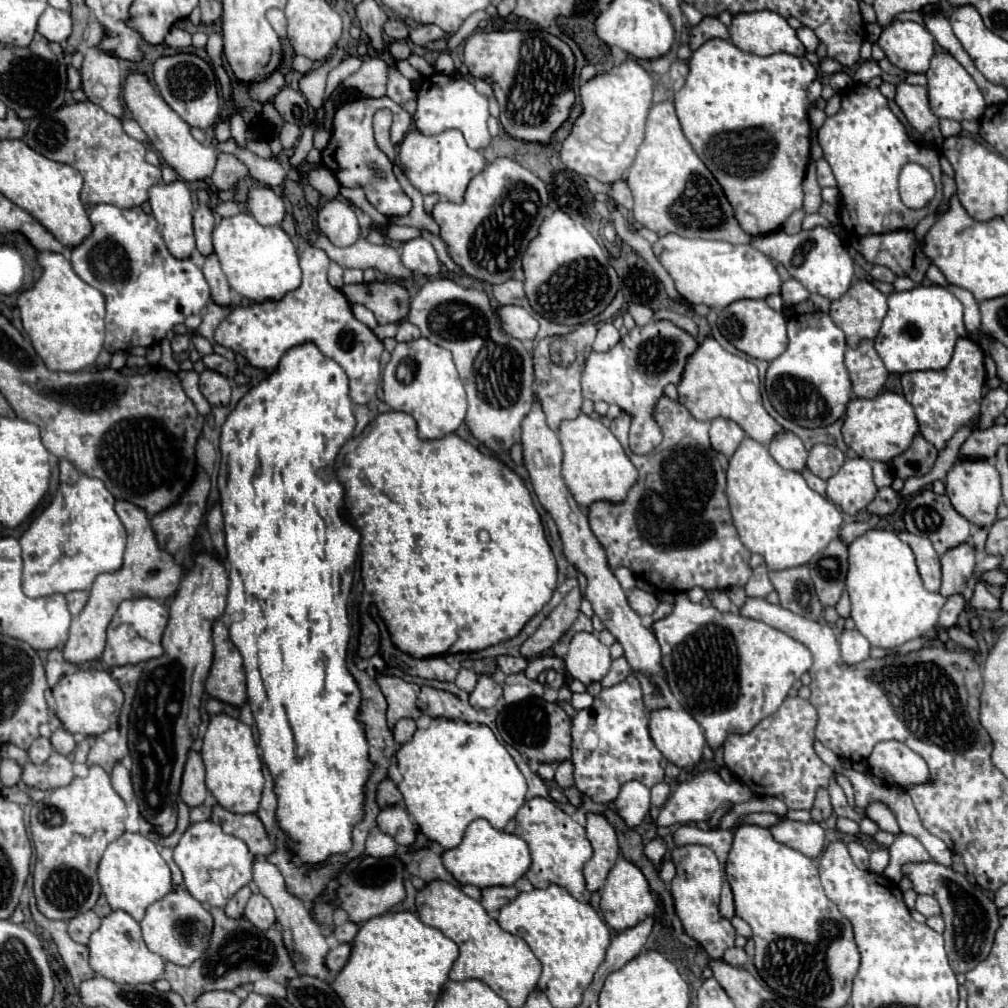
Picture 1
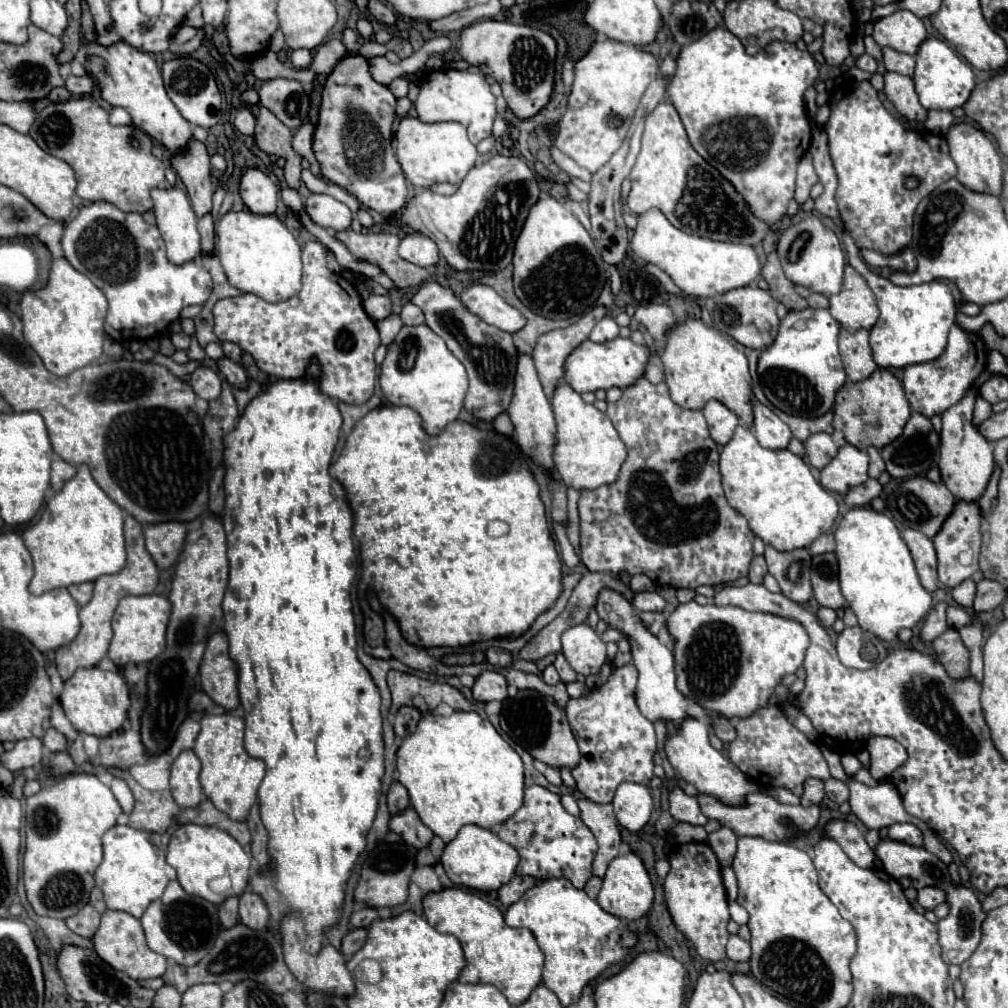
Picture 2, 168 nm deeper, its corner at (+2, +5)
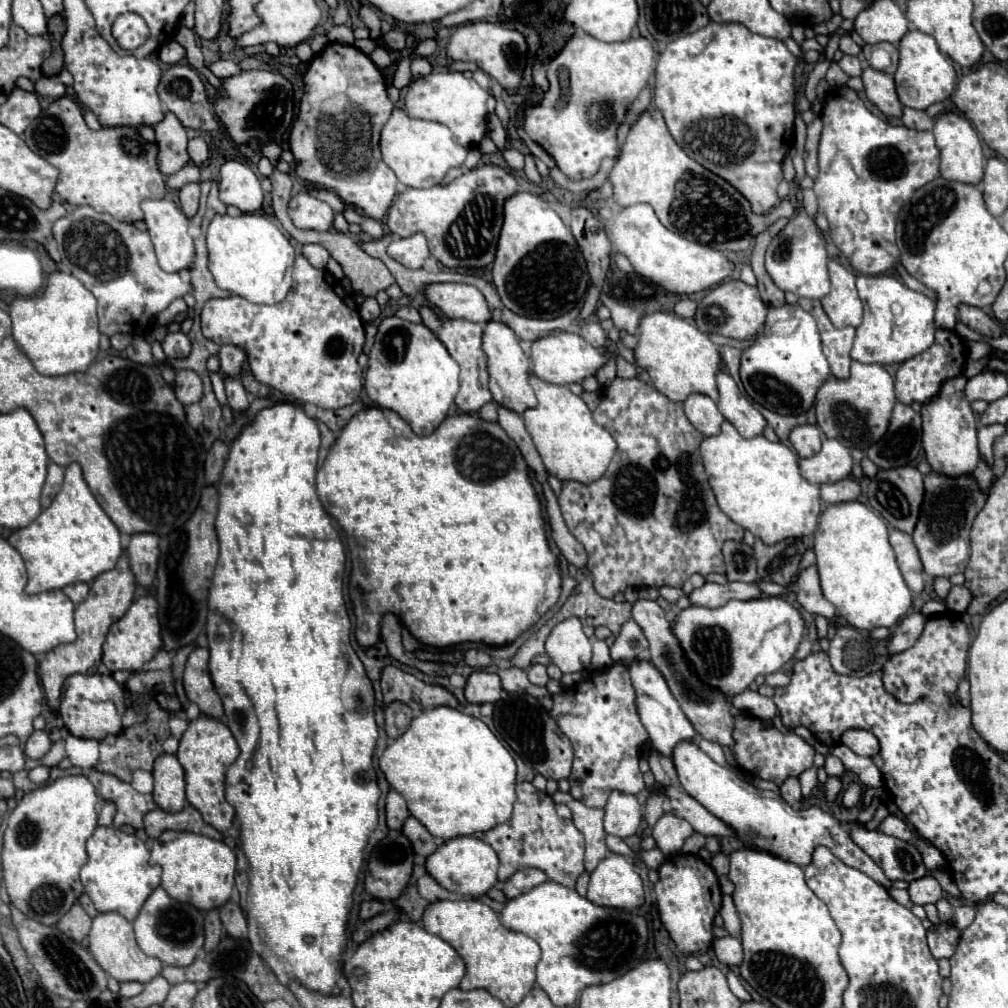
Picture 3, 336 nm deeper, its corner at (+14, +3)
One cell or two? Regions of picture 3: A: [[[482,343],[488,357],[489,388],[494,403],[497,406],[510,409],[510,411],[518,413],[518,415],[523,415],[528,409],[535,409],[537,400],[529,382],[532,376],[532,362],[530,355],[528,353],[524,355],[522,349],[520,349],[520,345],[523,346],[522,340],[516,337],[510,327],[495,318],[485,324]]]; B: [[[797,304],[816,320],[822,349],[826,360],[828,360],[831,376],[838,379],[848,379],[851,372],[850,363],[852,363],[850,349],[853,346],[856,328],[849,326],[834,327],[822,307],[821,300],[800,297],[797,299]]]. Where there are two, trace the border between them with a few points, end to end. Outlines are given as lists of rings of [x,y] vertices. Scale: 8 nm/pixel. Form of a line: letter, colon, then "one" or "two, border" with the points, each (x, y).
A: one
B: one

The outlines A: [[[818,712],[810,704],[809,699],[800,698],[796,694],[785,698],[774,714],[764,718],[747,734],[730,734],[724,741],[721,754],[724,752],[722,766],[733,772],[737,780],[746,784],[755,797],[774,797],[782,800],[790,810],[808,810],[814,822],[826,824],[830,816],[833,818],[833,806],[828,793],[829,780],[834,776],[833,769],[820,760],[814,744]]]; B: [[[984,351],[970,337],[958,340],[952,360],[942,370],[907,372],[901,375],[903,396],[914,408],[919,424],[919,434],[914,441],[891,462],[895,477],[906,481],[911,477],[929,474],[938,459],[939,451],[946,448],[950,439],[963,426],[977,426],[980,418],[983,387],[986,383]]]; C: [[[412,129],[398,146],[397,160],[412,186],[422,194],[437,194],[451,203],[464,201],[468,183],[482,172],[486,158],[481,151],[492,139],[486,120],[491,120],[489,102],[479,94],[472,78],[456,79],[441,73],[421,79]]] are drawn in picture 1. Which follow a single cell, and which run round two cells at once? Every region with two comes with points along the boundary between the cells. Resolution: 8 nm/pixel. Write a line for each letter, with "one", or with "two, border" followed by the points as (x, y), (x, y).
A: two, border (826, 788), (821, 787), (815, 793), (813, 806), (809, 811)
B: two, border (919, 432), (929, 441), (939, 450)
C: two, border (412, 128), (425, 135), (455, 128), (470, 147), (480, 151)

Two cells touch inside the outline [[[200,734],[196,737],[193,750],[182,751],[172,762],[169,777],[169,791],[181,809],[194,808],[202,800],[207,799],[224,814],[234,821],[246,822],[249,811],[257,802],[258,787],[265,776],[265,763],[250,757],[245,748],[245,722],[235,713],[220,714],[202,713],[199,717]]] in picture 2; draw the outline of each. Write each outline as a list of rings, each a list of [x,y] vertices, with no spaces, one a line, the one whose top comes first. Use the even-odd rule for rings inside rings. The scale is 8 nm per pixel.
[[[202,713],[200,734],[196,737],[194,754],[201,764],[199,775],[204,799],[234,821],[246,822],[249,811],[257,802],[258,787],[265,776],[265,763],[250,757],[245,748],[245,722],[235,713]]]
[[[193,750],[182,751],[172,762],[169,791],[181,809],[197,807],[204,800],[200,771],[201,764]]]

